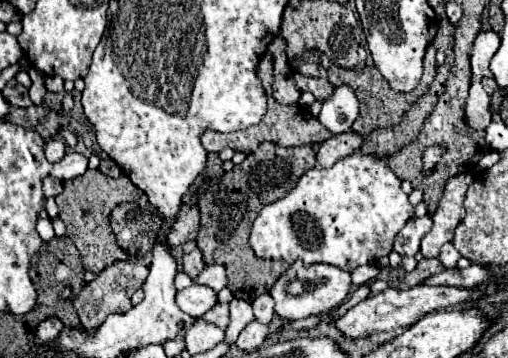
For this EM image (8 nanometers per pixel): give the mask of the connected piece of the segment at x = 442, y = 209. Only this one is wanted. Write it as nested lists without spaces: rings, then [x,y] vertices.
[[[458,174],[450,178],[450,182],[444,188],[444,194],[440,198],[440,206],[434,212],[434,226],[432,230],[422,238],[422,256],[424,258],[436,258],[440,254],[440,248],[446,242],[452,242],[454,228],[462,220],[462,214],[466,212],[462,202],[466,196],[466,190],[474,178],[470,174]]]

